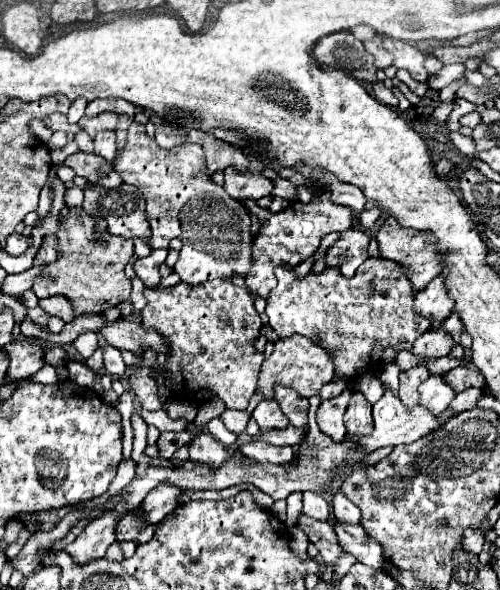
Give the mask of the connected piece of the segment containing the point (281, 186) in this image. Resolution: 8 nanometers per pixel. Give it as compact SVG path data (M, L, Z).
M266 167L266 169L262 169L262 175L264 175L264 177L268 177L268 179L274 183L272 195L282 197L282 199L294 199L294 195L296 195L296 185L294 185L294 183L280 179L280 177L278 177L278 173L276 173L276 171L272 171L272 169L268 169L268 167Z

